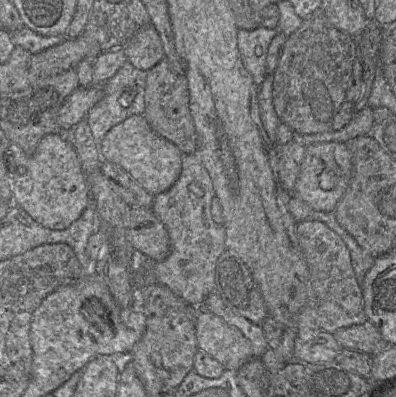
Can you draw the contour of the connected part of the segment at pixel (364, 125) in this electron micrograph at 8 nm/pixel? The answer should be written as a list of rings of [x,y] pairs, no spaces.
[[[367,106],[359,112],[355,112],[349,124],[339,131],[328,131],[309,135],[294,134],[293,140],[301,143],[305,147],[315,143],[344,143],[359,136],[370,135],[374,125],[373,109]]]

